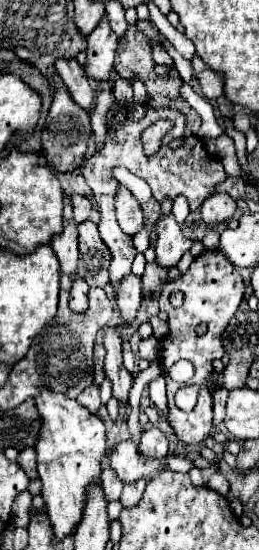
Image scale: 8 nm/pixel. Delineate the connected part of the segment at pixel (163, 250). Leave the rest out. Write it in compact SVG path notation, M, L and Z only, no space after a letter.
M160 216L158 220L158 244L156 244L156 264L162 268L174 268L182 254L188 252L192 240L188 240L174 216Z

